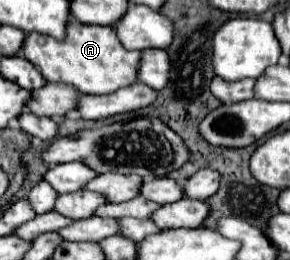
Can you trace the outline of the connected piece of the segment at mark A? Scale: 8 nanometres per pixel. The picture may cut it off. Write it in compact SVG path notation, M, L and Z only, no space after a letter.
M73 18L67 22L63 40L49 38L47 34L27 34L19 54L27 58L47 82L71 84L83 94L111 94L121 86L133 84L141 56L139 52L125 50L117 42L111 26L89 26Z

